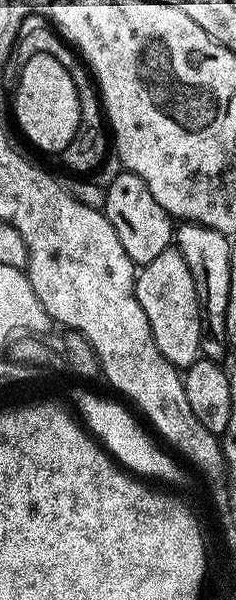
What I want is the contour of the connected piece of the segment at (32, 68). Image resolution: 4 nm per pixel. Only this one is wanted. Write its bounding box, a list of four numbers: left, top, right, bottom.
[16,50,80,153]

